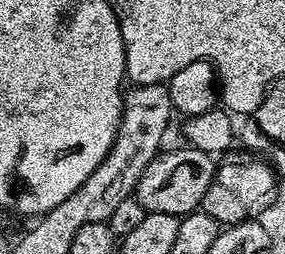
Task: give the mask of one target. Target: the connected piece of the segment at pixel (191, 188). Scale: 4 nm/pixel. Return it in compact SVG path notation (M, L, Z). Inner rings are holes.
M191 147L183 148L168 153L161 152L150 161L144 175L141 176L134 196L148 213L183 217L195 212L201 206L218 167L211 154Z

